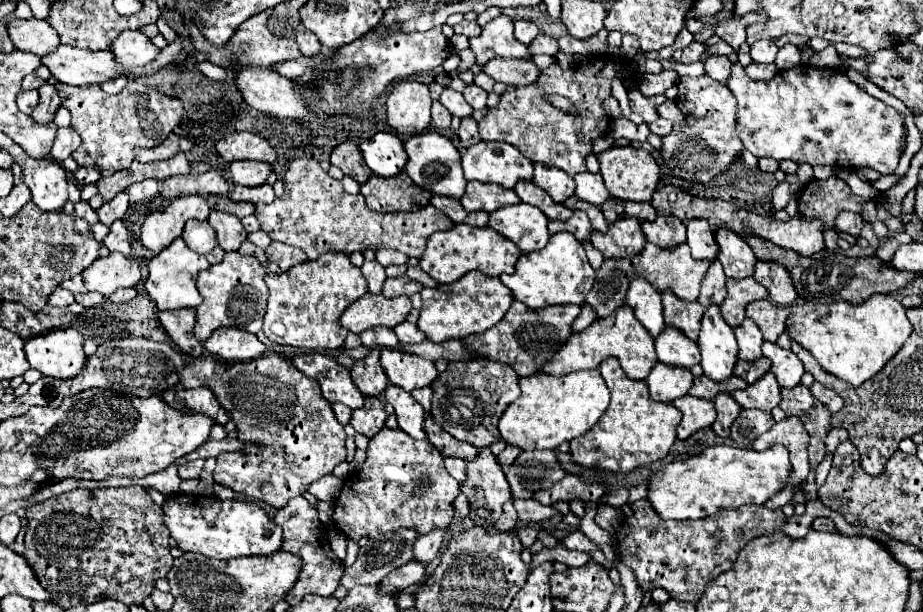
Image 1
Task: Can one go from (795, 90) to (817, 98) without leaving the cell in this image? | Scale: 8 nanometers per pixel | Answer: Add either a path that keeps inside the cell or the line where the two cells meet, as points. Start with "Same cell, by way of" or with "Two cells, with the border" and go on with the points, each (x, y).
Same cell, by way of (806, 93)

